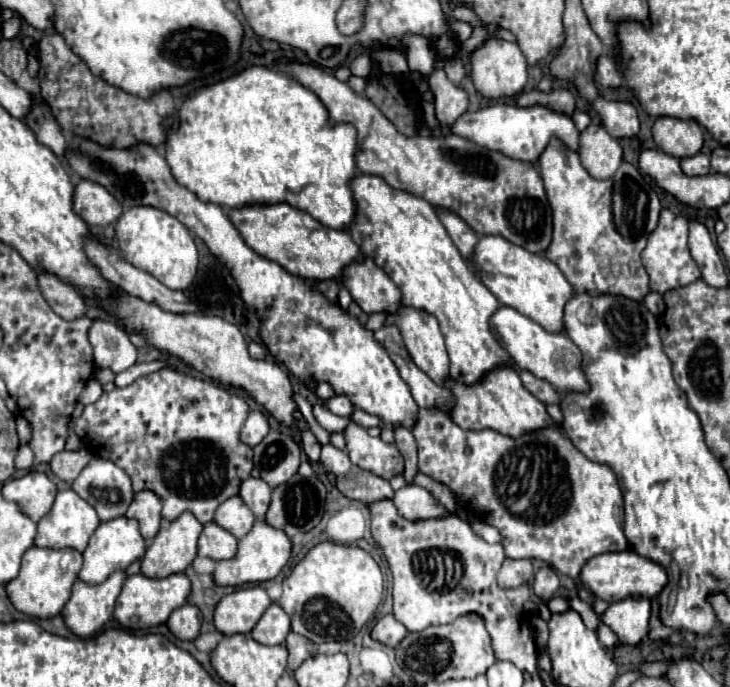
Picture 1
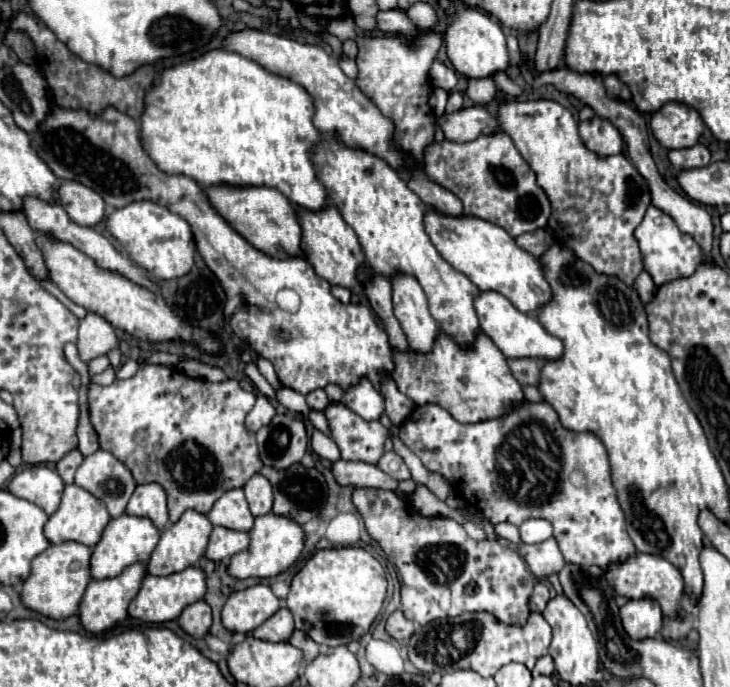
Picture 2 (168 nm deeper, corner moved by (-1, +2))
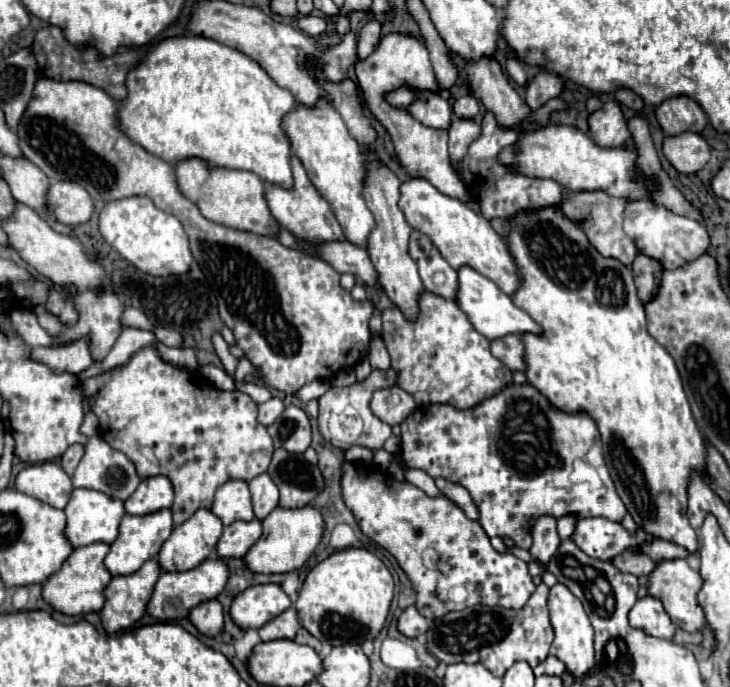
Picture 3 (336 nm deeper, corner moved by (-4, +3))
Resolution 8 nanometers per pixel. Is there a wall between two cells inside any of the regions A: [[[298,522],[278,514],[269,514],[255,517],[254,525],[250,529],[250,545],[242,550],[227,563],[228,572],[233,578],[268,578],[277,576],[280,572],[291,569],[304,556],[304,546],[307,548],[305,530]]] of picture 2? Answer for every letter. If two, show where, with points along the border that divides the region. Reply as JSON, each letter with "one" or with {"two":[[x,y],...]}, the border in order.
{"A":"one"}

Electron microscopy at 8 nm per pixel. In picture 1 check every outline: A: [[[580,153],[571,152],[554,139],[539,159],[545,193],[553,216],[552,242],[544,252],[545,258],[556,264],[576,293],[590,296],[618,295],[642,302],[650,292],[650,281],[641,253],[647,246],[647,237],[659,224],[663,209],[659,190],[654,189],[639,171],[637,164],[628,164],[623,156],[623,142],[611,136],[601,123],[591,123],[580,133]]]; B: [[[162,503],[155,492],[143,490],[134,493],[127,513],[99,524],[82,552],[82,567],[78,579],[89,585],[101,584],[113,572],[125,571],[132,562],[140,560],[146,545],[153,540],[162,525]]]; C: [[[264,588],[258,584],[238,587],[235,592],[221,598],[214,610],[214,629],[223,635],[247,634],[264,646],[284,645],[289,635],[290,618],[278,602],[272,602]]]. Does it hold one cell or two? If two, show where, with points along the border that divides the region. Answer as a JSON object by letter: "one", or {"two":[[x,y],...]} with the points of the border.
{"A":{"two":[[578,153],[582,167],[597,180],[611,177],[625,158]]},"B":{"two":[[124,516],[133,518],[136,521],[138,532],[146,543]]},"C":{"two":[[272,602],[264,610],[250,632]]}}

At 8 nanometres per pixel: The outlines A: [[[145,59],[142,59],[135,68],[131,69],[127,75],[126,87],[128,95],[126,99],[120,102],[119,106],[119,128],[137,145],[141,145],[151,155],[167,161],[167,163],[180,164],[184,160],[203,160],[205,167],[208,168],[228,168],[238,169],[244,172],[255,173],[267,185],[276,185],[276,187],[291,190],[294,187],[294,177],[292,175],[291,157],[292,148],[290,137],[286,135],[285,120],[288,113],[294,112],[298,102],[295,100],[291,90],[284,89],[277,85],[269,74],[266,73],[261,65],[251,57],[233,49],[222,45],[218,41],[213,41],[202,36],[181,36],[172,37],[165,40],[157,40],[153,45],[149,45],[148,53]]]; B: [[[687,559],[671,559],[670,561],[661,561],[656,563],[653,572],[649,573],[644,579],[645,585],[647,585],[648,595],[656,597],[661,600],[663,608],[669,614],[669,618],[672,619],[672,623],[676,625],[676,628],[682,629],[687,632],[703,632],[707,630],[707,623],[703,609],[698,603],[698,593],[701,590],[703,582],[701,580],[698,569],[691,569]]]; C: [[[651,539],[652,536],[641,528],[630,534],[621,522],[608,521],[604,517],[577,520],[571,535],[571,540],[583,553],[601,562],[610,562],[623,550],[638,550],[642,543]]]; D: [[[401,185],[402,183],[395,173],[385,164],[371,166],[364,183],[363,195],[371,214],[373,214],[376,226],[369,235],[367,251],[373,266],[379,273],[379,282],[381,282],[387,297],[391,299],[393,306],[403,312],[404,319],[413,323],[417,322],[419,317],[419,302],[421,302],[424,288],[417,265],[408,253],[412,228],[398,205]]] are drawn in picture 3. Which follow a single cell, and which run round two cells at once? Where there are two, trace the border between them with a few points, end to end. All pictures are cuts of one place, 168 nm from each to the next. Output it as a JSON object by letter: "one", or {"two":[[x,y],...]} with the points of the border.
{"A":"one","B":"one","C":"one","D":"one"}

